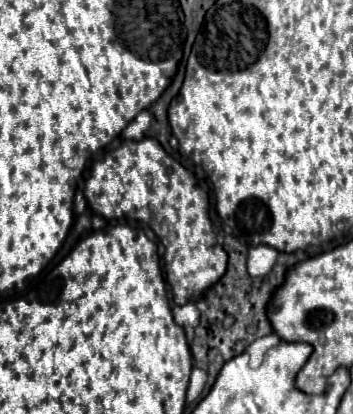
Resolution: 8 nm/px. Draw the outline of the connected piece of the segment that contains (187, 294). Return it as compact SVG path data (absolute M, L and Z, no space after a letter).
M124 140L118 148L110 150L104 160L92 164L84 196L88 206L106 220L134 218L154 230L166 248L164 262L168 284L178 306L200 298L226 274L228 256L212 232L206 190L190 170L160 146L158 140Z

